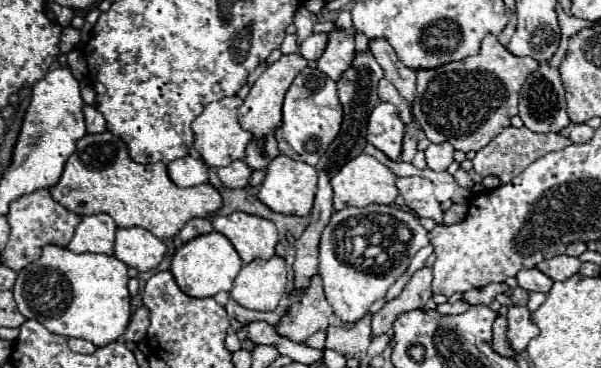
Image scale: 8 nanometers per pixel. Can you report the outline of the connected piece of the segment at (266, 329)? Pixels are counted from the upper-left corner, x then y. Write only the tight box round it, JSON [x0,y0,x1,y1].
[244,322,276,342]

